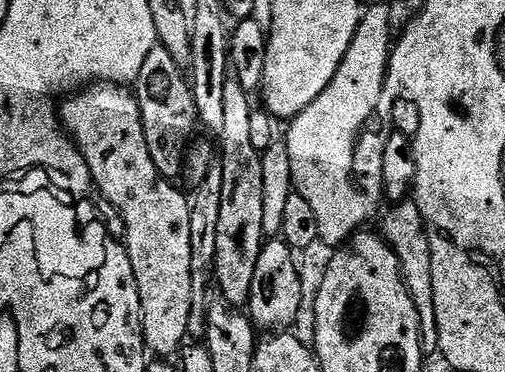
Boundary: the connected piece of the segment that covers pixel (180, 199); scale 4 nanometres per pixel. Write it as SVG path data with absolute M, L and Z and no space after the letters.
M93 83L71 95L65 96L58 105L58 116L61 126L70 134L75 146L79 149L82 157L89 165L89 174L92 177L95 188L99 191L114 208L120 212L120 217L124 220L124 225L128 230L122 234L126 242L128 253L132 257L134 275L138 283L138 295L140 296L140 316L144 322L144 344L149 350L152 349L156 355L172 355L185 344L188 337L188 324L190 323L190 311L192 310L192 252L190 251L190 207L189 198L184 197L175 189L173 182L169 178L161 177L158 167L154 167L154 159L150 159L150 147L146 147L146 135L142 127L142 115L136 102L135 92L131 88L115 83Z

